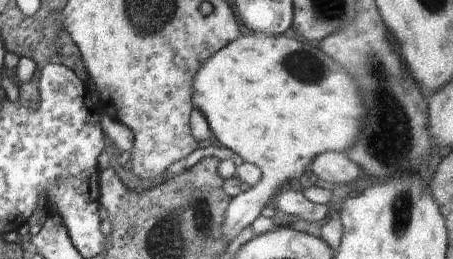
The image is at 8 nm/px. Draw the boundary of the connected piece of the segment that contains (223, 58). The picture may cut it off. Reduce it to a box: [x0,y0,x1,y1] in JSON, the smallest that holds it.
[193,33,363,241]

